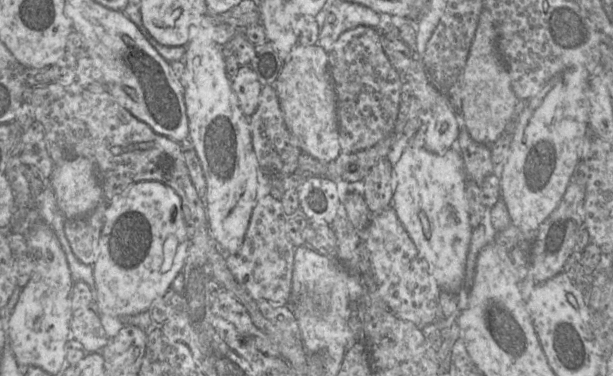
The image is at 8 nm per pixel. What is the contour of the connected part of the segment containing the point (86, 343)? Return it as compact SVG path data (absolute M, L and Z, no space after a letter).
M90 307L73 312L70 332L86 353L100 352L109 340L98 314Z

